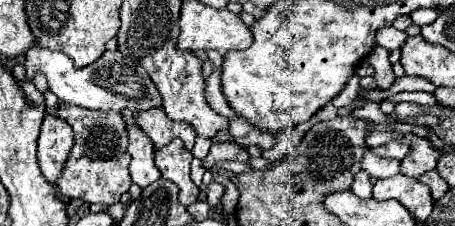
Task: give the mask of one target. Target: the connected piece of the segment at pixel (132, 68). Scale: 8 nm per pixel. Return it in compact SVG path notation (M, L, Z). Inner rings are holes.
M34 47L26 53L24 67L30 77L40 69L48 79L50 91L58 99L84 109L100 109L100 111L112 109L116 113L120 113L122 109L130 109L132 113L138 113L138 111L148 111L162 105L162 97L156 85L152 83L152 79L148 77L148 73L144 71L144 67L140 67L138 63L132 63L130 59L108 59L108 53L104 53L92 65L84 69L76 69L72 65L72 59L66 53Z

